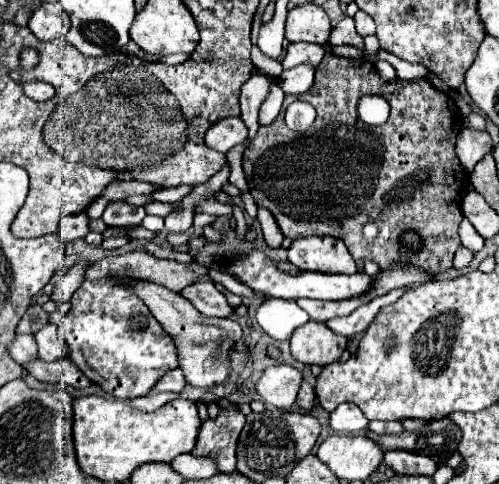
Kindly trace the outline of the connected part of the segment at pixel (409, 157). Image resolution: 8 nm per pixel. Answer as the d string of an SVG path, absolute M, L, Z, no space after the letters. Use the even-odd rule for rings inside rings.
M326 54L316 70L316 80L310 92L304 92L302 96L286 94L282 114L274 124L258 130L256 138L242 154L242 166L254 202L274 214L286 238L298 240L308 236L334 236L344 240L354 260L374 260L382 270L390 268L390 264L402 264L402 268L422 266L426 272L438 276L452 268L452 256L460 248L460 194L468 180L468 174L462 170L454 150L460 128L462 114L458 106L448 94L436 90L428 80L384 82L374 64L368 60L348 60L336 54ZM382 90L388 90L390 118L380 126L366 126L356 112L358 100L362 94L370 92L384 94ZM294 100L310 102L316 108L316 120L306 132L294 132L284 126L284 110ZM374 208L380 210L380 218L376 220L380 232L374 242L366 242L362 228L366 222L370 222L368 212ZM402 230L418 230L420 236L424 236L424 250L418 254L408 254L412 260L400 256L406 254L398 248L398 236Z

